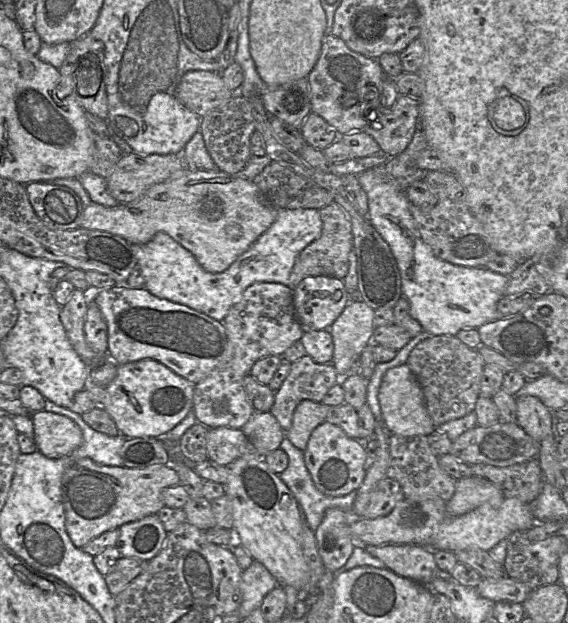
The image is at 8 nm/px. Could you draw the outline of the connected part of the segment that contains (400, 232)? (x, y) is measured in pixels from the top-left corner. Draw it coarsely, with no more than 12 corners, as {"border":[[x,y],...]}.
{"border":[[418,126],[403,153],[360,173],[401,297],[432,336],[499,319],[508,277],[441,260],[405,189],[429,171]]}

